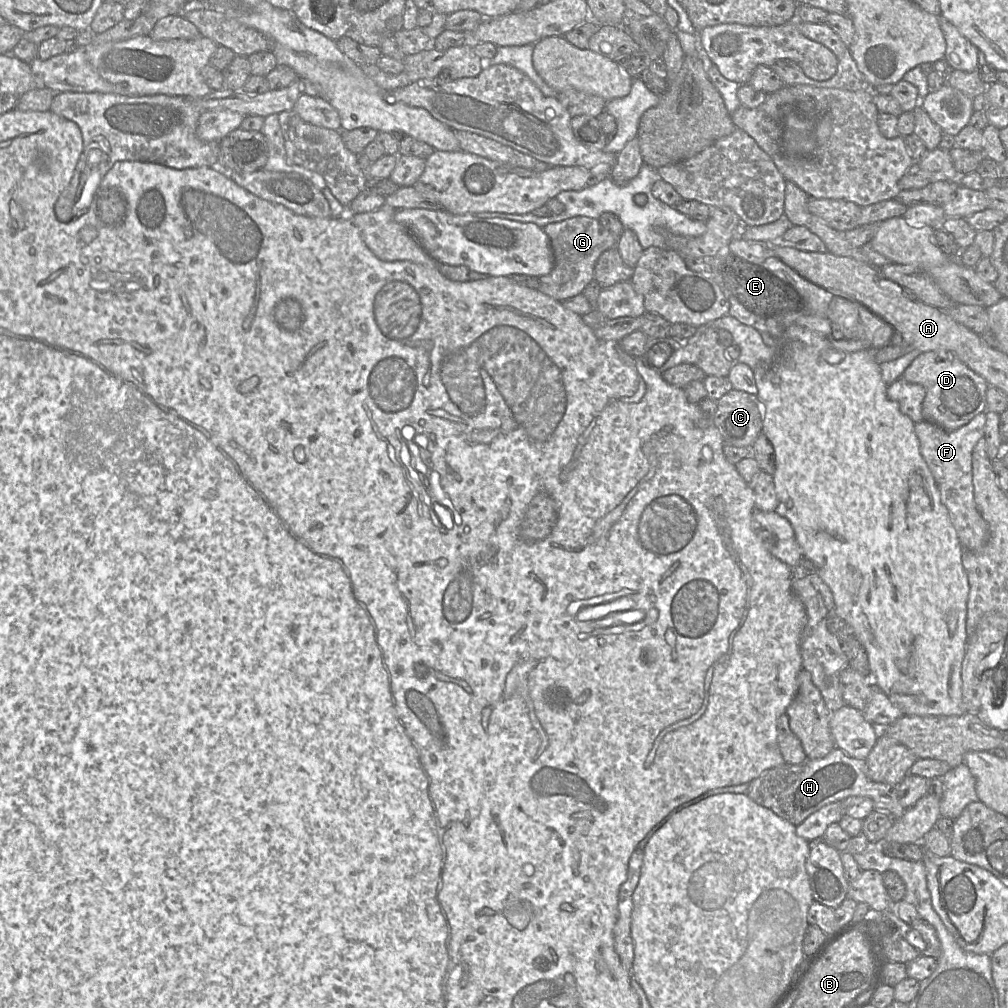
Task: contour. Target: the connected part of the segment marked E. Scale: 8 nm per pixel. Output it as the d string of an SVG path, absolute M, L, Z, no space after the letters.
M727 255L724 266L721 268L723 290L729 300L729 315L741 323L765 332L780 339L785 330L798 325L821 332L835 340L858 340L870 345L872 349L881 349L891 344L894 328L871 312L864 305L842 296L835 296L832 292L822 288L800 276L796 271L786 265L777 257L769 257L761 265L752 264L740 257Z

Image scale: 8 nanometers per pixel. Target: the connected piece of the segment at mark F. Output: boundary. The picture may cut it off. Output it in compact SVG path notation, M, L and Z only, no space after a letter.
M982 412L967 424L955 431L946 431L936 424L921 421L914 425L914 430L920 444L920 453L927 463L940 492L941 501L949 512L951 522L956 530L963 550L977 550L983 547L989 539L989 528L977 509L974 500L974 485L972 471L972 452L979 439L984 437L986 413Z

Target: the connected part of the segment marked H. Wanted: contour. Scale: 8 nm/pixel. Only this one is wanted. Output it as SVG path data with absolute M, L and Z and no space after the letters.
M835 747L829 754L820 759L808 759L797 765L784 763L781 766L765 770L749 783L747 795L757 804L770 809L782 819L794 826L802 823L809 815L823 806L833 802L844 801L850 796L868 797L873 801L875 810L884 811L895 818L906 811L899 804L897 786L871 781L866 775L866 761L849 757L844 751Z

